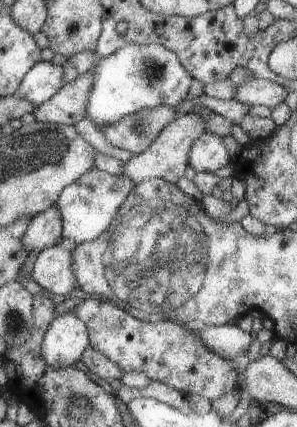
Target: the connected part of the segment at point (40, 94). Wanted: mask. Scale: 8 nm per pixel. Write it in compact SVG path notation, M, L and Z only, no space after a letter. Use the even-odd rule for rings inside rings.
M41 60L25 75L24 82L17 88L16 94L39 106L55 96L63 85L63 66Z

